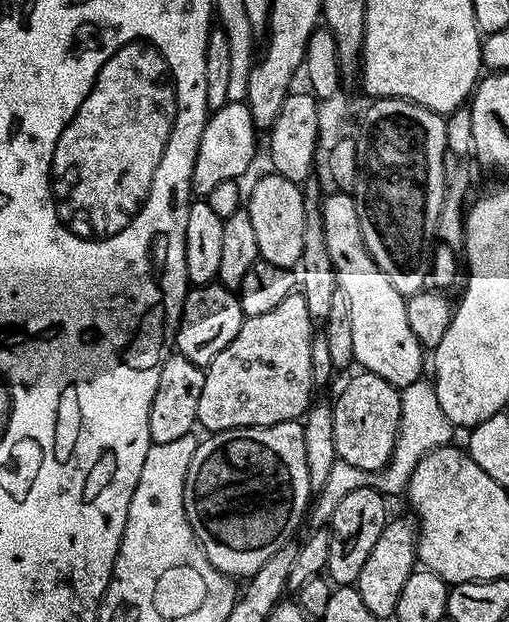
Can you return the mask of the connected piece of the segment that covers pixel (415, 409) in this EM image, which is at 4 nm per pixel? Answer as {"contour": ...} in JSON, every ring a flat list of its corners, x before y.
{"contour":[[425,376,415,384,407,384,401,390,401,423,393,449,393,458,389,464,376,472,355,468,340,460,331,464,331,473,327,475,327,484,323,484,323,488,316,491,311,502,311,509,307,514,307,522,310,522,310,527,328,527,329,522,333,519,335,508,339,508,339,503,343,501,343,496,347,496,347,492,355,492,355,488,376,486,386,496,404,495,408,491,411,474,415,472,415,468,423,460,423,456,427,456,435,448,450,445,452,438,449,437,453,433,455,433,455,427,443,413,436,385]]}

